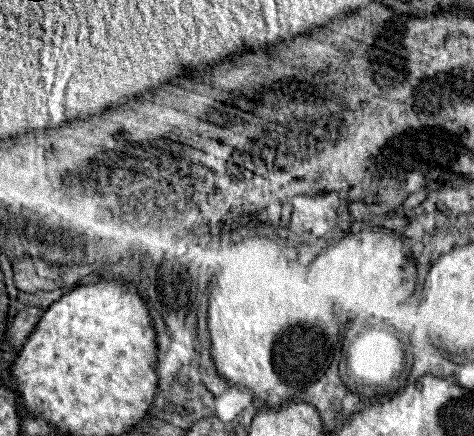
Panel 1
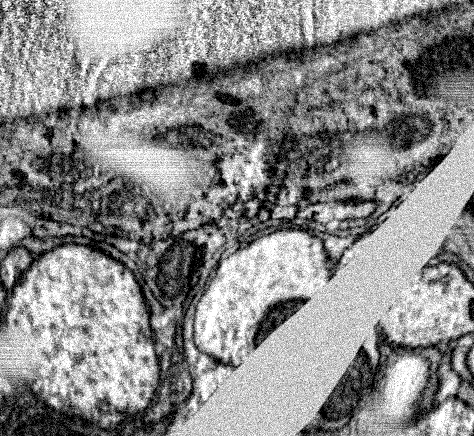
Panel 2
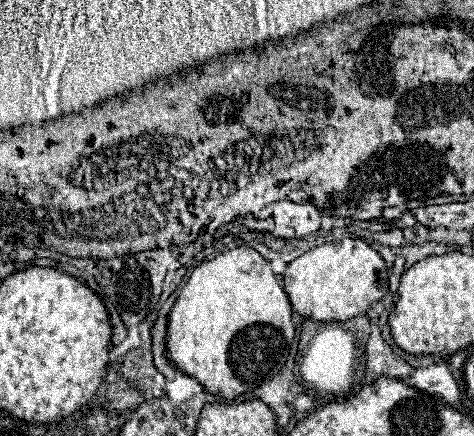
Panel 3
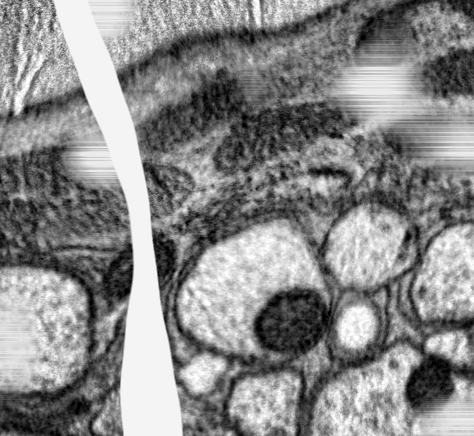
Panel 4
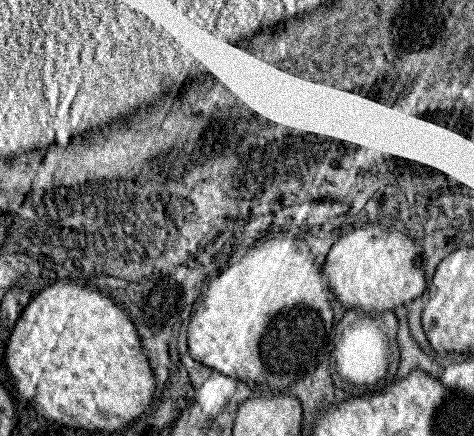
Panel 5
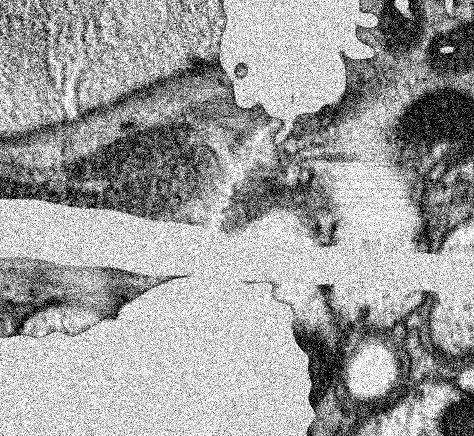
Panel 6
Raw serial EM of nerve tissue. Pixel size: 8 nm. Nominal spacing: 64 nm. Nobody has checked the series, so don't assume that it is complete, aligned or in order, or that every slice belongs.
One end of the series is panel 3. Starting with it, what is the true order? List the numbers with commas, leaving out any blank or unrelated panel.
3, 1, 6, 4, 5, 2

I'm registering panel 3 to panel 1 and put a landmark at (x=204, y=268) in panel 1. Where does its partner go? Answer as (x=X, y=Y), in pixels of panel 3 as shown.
(x=167, y=281)

